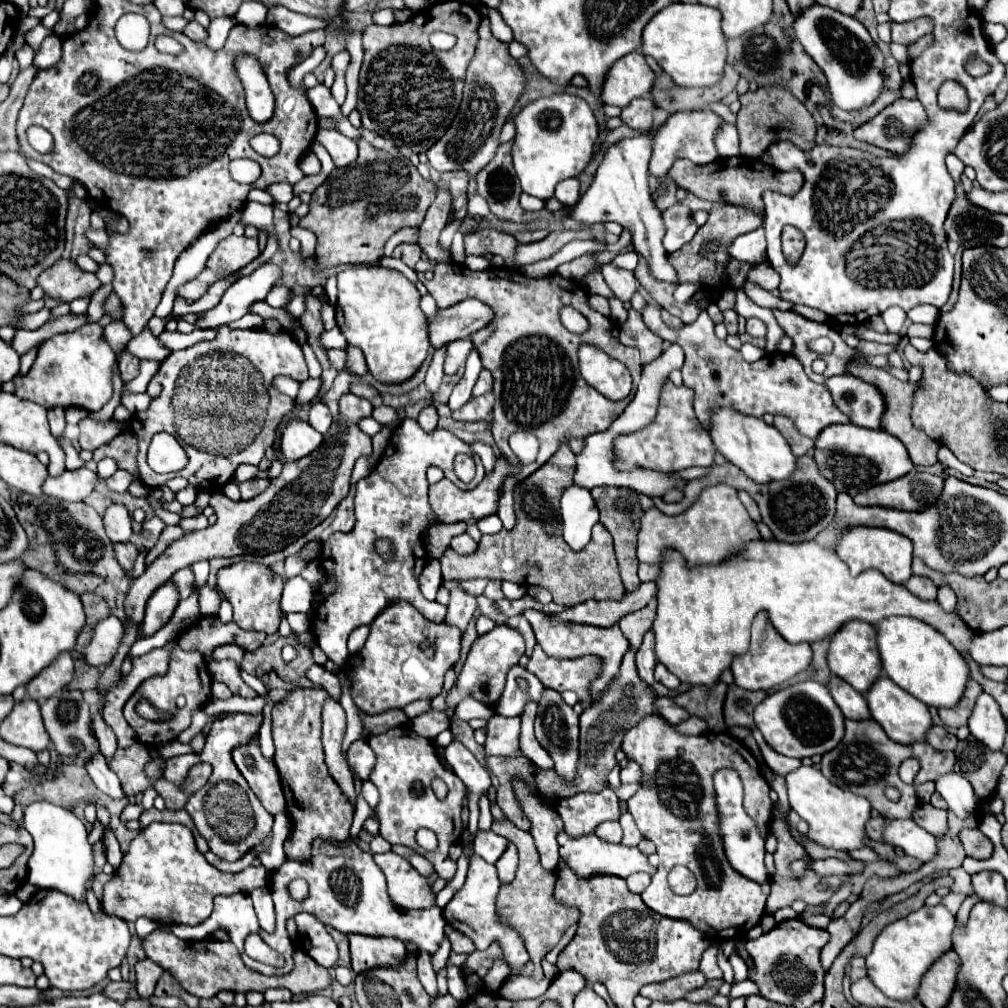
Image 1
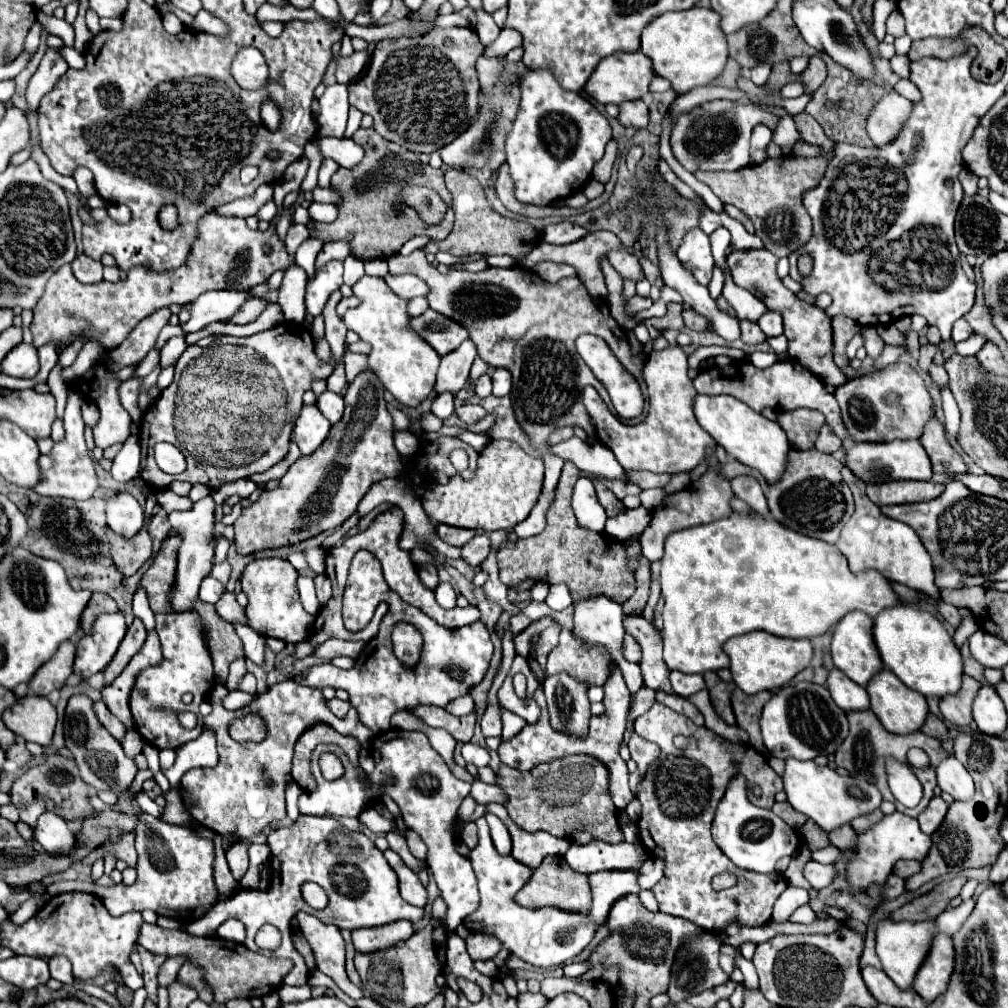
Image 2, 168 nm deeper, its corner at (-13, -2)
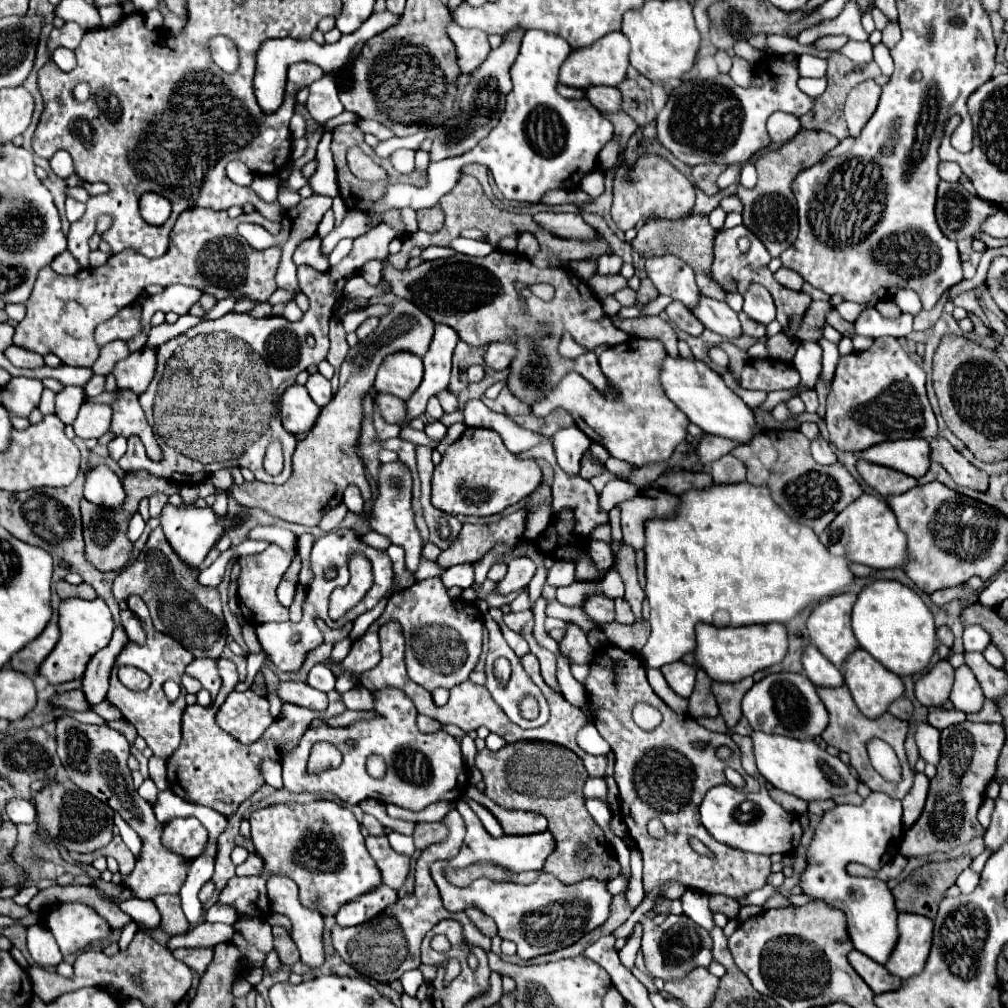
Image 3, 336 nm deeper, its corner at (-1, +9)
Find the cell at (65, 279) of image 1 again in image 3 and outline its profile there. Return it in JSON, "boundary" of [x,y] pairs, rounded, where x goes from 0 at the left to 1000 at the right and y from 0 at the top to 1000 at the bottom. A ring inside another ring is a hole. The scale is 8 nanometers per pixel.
{"boundary":[[[188,205],[175,217],[169,245],[161,255],[147,257],[129,247],[111,253],[107,261],[97,267],[87,265],[71,275],[58,273],[50,263],[42,265],[38,269],[32,293],[26,299],[28,311],[16,324],[14,342],[36,348],[40,352],[54,350],[65,362],[89,364],[97,356],[93,326],[99,320],[111,316],[119,307],[131,303],[141,293],[145,283],[167,285],[181,281],[202,287],[202,291],[208,291],[214,297],[238,293],[250,299],[266,299],[266,295],[274,289],[272,267],[278,259],[278,247],[250,247],[234,229],[234,223],[238,219],[256,221],[270,233],[278,231],[278,221],[270,221],[254,209],[228,217],[224,209]]]}

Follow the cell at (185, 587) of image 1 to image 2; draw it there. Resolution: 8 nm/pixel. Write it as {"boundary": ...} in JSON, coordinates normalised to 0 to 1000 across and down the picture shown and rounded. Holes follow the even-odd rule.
{"boundary":[[[206,571],[198,581],[198,595],[206,597],[206,599],[214,599],[218,595],[218,591],[222,589],[222,585],[224,585],[224,581],[220,577]]]}

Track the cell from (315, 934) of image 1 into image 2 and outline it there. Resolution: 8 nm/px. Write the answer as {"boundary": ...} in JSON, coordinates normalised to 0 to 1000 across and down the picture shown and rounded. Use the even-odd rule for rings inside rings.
{"boundary":[[[294,905],[294,913],[298,919],[298,925],[306,933],[312,950],[313,950],[313,960],[327,968],[341,986],[345,986],[349,992],[359,990],[359,982],[351,978],[341,962],[341,931],[331,917],[321,917],[319,913],[304,907],[304,905]]]}

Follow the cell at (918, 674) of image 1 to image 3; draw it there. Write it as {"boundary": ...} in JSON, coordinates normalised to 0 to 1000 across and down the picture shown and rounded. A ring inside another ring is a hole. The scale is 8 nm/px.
{"boundary":[[[871,574],[857,582],[845,606],[845,622],[853,642],[891,672],[915,668],[929,648],[931,636],[925,606],[911,588],[891,576]]]}

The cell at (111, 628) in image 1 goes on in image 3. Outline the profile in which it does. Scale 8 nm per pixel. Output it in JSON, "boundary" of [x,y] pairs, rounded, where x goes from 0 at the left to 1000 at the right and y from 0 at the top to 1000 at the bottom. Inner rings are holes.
{"boundary":[[[99,592],[93,594],[93,596],[85,596],[85,594],[62,596],[60,604],[58,604],[58,610],[60,610],[60,616],[58,616],[60,634],[58,634],[56,642],[52,644],[50,652],[46,652],[46,656],[40,660],[40,670],[46,670],[52,680],[81,672],[89,652],[95,646],[99,646],[101,642],[107,640],[107,636],[111,632],[111,626],[113,626],[111,608]]]}

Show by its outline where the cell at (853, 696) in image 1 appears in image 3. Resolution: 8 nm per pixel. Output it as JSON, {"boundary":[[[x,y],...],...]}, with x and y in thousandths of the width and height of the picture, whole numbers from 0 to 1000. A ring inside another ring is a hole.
{"boundary":[[[808,640],[800,642],[800,648],[796,652],[796,660],[800,666],[800,672],[810,682],[833,682],[837,678],[835,666],[825,660]]]}

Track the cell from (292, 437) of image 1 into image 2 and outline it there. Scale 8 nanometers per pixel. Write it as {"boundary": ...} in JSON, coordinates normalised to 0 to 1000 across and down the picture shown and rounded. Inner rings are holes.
{"boundary":[[[302,401],[290,431],[290,437],[296,440],[300,450],[310,450],[323,437],[325,429],[327,429],[327,419],[321,415],[315,403]]]}

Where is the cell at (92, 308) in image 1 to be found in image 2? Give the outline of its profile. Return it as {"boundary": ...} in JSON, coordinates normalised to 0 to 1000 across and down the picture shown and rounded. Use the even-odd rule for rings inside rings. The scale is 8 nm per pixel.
{"boundary":[[[79,335],[73,338],[67,345],[65,345],[59,354],[59,359],[63,365],[66,365],[73,360],[77,349],[81,346],[81,343],[86,339],[83,335]]]}

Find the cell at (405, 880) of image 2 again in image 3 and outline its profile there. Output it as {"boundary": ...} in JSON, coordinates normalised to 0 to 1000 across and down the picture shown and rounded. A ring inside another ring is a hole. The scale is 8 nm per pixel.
{"boundary":[[[363,830],[363,840],[367,848],[371,850],[373,858],[379,864],[379,874],[389,882],[399,882],[401,874],[407,866],[407,852],[403,848],[395,848],[387,836],[385,830]]]}

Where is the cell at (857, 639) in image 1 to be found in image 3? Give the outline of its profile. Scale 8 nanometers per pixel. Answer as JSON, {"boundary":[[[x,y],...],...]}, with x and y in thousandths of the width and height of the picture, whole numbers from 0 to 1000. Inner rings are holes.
{"boundary":[[[833,588],[823,592],[821,596],[808,602],[802,612],[802,626],[806,640],[813,644],[813,648],[823,654],[829,662],[833,662],[843,648],[847,648],[853,640],[847,632],[843,610],[849,596],[849,588]]]}

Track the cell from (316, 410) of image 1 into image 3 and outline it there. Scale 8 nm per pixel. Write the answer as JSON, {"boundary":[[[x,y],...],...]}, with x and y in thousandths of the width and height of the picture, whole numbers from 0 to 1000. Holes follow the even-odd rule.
{"boundary":[[[317,370],[306,374],[304,386],[306,386],[310,398],[315,400],[315,404],[323,404],[323,402],[327,400],[327,396],[329,396],[329,384],[327,384],[327,378],[325,378],[323,374],[319,374]]]}

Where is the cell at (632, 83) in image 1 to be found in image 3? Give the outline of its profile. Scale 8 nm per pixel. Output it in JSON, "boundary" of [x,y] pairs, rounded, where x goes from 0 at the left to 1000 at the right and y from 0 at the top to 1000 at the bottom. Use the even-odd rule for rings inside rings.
{"boundary":[[[617,33],[599,35],[587,47],[567,51],[560,64],[556,66],[556,82],[563,86],[583,88],[587,84],[615,84],[621,78],[621,70],[625,66],[625,41]]]}

